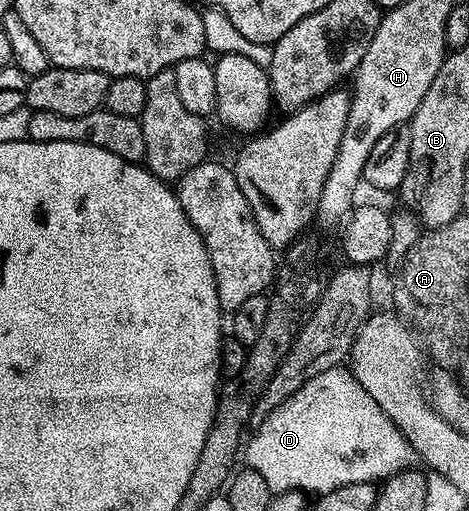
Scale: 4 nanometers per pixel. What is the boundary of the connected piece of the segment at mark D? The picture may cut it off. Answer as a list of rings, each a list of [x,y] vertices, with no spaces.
[[[341,365],[310,378],[289,401],[268,412],[264,419],[251,441],[246,442],[246,464],[264,477],[273,493],[301,490],[320,495],[342,485],[377,483],[402,470],[410,470],[419,459],[408,439],[389,421],[389,417],[385,417],[377,401],[361,388],[351,371]]]

